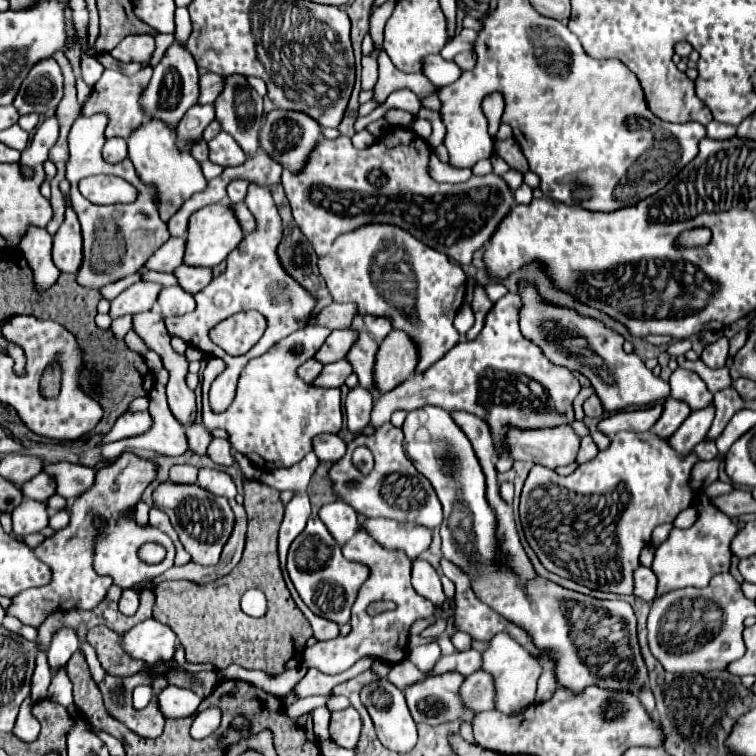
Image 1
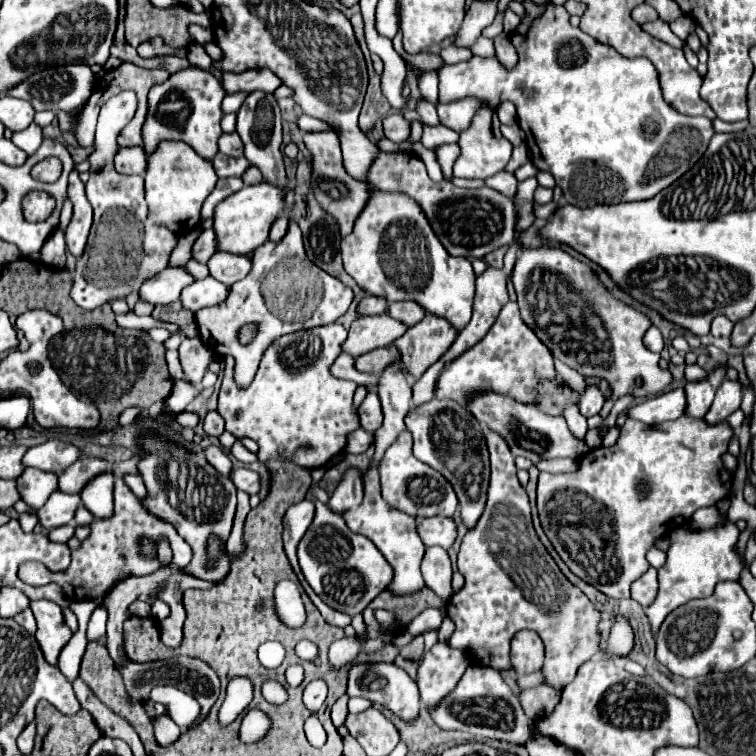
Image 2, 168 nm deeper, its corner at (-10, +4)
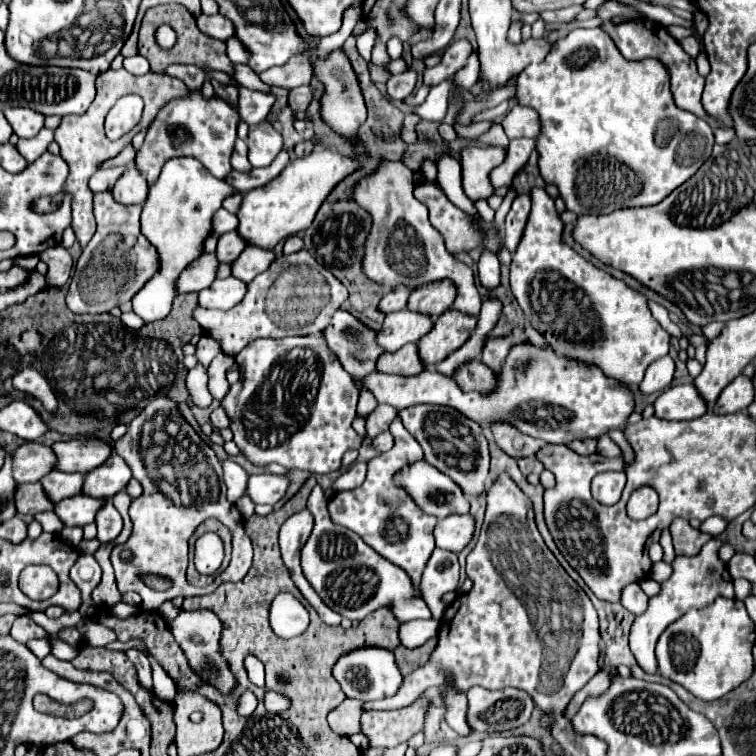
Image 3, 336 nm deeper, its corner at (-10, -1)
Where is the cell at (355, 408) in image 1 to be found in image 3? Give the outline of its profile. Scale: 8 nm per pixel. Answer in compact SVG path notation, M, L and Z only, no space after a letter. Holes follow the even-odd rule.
M378 405L368 417L366 417L366 437L374 439L382 431L388 431L390 421L396 417L396 409L390 405Z

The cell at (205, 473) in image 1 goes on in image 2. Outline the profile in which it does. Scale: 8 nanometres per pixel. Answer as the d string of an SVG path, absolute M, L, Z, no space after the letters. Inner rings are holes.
M234 468L232 482L234 482L234 486L238 490L248 492L250 496L260 492L260 474L254 472L254 470L250 470L250 468Z

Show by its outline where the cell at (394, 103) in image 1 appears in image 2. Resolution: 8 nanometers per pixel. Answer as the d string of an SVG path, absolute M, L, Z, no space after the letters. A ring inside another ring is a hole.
M422 100L420 104L418 104L418 114L422 116L422 120L426 122L426 124L430 124L430 126L434 126L434 124L440 124L440 120L438 120L438 114L436 114L436 106L434 104L430 104L430 102L426 102L426 100Z

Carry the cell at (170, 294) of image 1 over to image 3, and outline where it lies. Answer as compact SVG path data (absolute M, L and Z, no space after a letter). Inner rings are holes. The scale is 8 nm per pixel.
M236 277L228 279L216 279L208 289L198 293L200 307L206 309L232 309L242 301L246 295L246 283L238 281Z

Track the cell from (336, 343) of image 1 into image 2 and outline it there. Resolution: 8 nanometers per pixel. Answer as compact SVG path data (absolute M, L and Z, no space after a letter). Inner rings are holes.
M388 314L362 316L352 324L348 332L348 340L344 342L344 352L352 352L354 356L360 356L370 350L390 346L406 330L408 326L404 322L394 320Z

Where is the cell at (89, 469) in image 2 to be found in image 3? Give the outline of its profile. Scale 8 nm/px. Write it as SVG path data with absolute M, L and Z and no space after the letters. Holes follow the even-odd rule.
M112 455L108 461L104 461L104 465L84 475L82 493L88 493L88 497L112 497L126 487L130 477L132 471L124 459L120 455Z

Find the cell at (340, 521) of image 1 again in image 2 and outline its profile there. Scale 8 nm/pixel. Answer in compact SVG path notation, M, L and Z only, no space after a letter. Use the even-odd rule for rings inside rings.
M348 468L348 470L344 472L338 488L336 488L334 494L330 496L328 506L330 506L334 512L342 514L342 512L346 512L348 508L354 508L356 504L360 504L360 500L362 500L362 490L364 490L364 486L362 486L362 474L360 474L360 470L358 470L358 468Z

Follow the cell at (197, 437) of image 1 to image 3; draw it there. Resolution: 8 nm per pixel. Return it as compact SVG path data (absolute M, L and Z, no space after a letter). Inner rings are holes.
M216 407L216 409L212 411L212 427L220 431L220 429L226 429L228 423L230 423L230 419L228 419L228 415L224 413L224 409L222 409L222 407Z

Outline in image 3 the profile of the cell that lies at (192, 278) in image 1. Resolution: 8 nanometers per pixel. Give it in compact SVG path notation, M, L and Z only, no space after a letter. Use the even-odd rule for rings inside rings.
M246 247L238 259L230 263L232 275L244 283L250 283L258 273L268 269L276 253L272 249L260 249L260 247Z

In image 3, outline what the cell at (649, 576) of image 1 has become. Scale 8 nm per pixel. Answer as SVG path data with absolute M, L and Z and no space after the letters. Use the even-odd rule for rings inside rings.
M632 583L622 591L622 605L634 615L642 615L648 607L648 595L642 591L638 583Z

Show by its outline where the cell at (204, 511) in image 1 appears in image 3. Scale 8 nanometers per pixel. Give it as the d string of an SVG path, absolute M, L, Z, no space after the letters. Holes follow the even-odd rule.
M156 397L154 401L150 401L150 405L144 407L142 413L128 425L128 433L116 441L114 449L128 463L128 467L132 469L132 475L140 481L144 489L142 495L138 499L132 499L132 505L130 505L130 519L134 523L134 531L130 539L124 545L116 545L110 555L116 571L116 583L118 583L120 595L128 591L136 591L140 593L142 607L146 611L158 611L162 603L172 601L178 595L182 597L208 595L220 583L240 581L248 573L253 560L252 541L244 531L244 521L240 513L226 499L222 465L216 459L214 451L202 439L198 439L198 433L178 415L176 403L172 399ZM146 421L152 421L154 427L148 435L148 445L142 445L142 439L146 437ZM148 467L154 471L160 467L166 467L172 471L150 473ZM208 517L216 517L232 531L232 558L223 573L216 577L216 581L210 583L208 587L198 589L186 581L188 539L194 535L196 527ZM122 549L128 549L132 553L128 561L120 559ZM148 573L152 575L156 573L158 577L170 579L172 587L166 591L156 591L148 587L142 579Z

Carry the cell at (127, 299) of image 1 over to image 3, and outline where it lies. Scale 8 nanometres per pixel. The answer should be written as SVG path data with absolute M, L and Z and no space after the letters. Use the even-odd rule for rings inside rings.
M214 253L200 255L196 261L188 263L184 273L176 279L176 293L198 293L206 289L216 279L216 267L218 261Z

